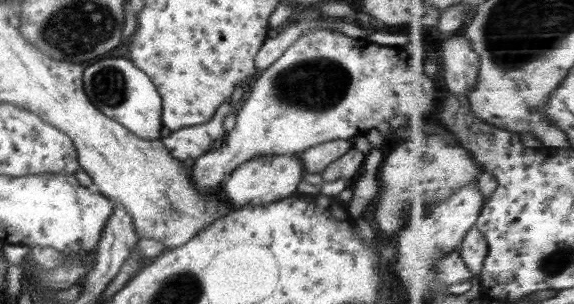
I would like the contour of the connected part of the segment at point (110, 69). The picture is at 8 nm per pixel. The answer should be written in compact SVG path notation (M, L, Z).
M125 57L106 58L85 67L83 72L83 87L89 101L101 113L121 123L141 139L160 139L161 114L163 105L161 95L152 79L145 75L144 71L133 65L132 61Z

